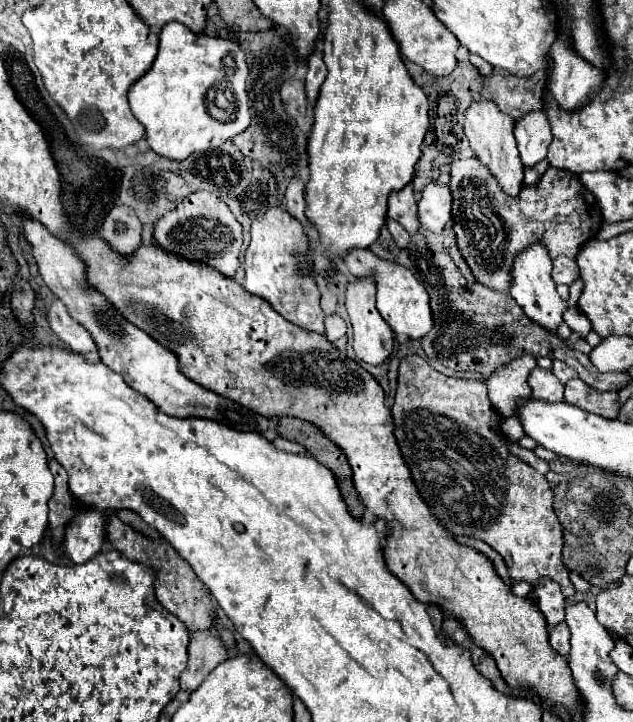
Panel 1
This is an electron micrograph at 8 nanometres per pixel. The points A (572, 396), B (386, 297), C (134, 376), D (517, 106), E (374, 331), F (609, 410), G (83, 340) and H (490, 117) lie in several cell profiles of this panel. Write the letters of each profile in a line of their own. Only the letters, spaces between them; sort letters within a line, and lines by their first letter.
A F
B
C
D
E
G
H

